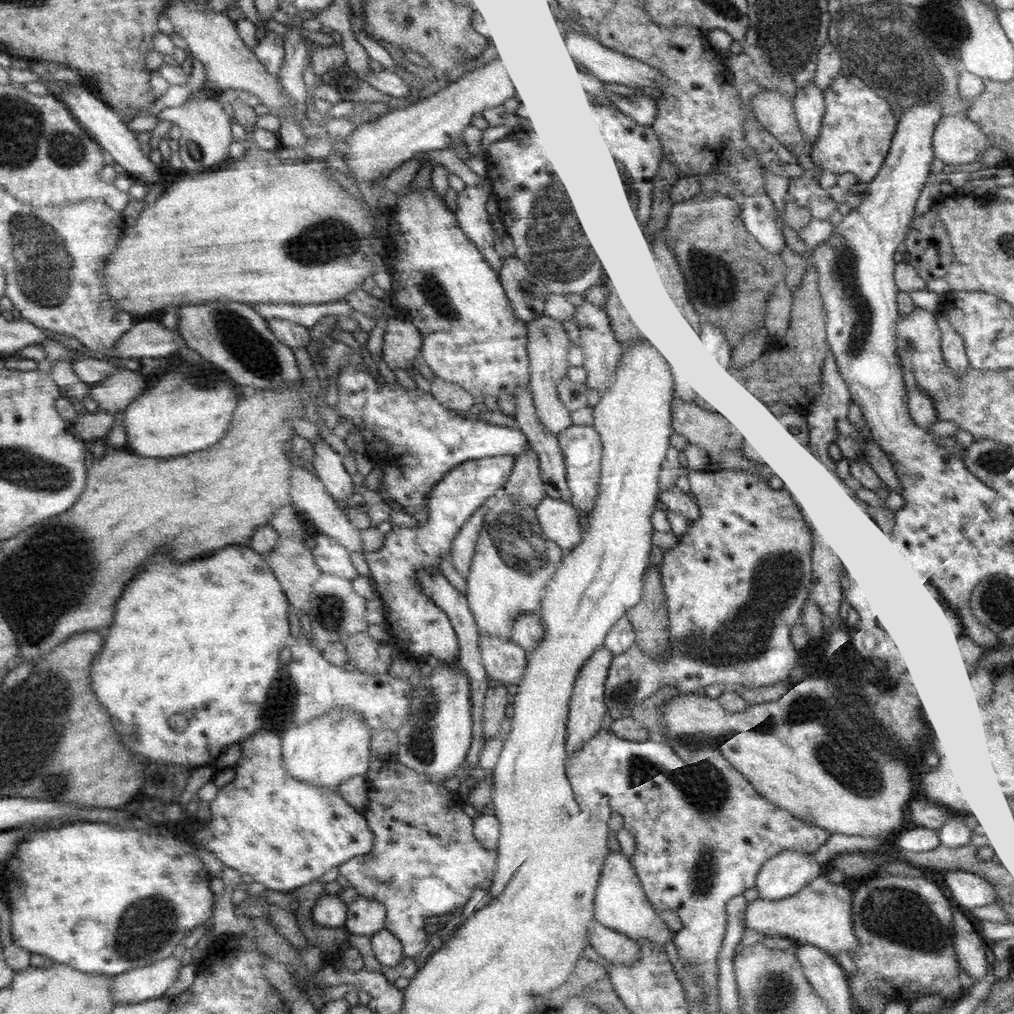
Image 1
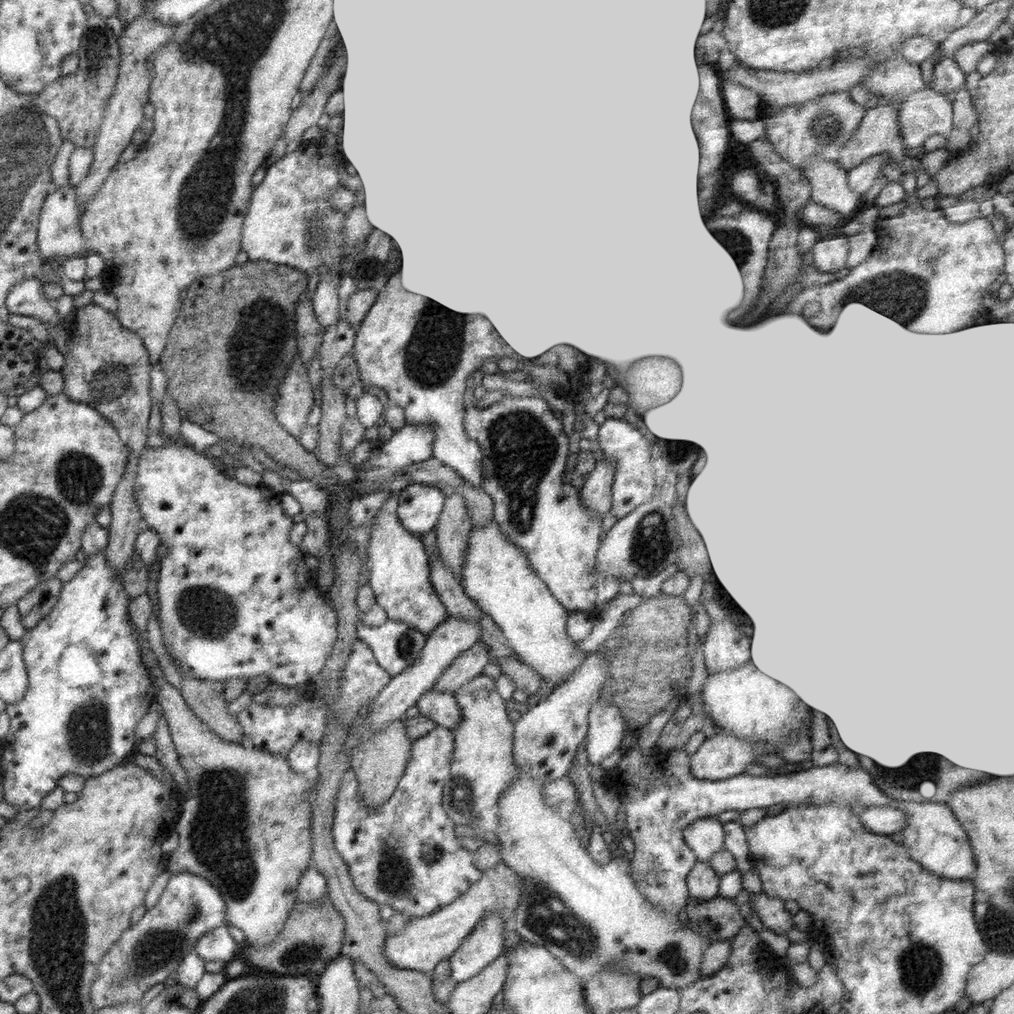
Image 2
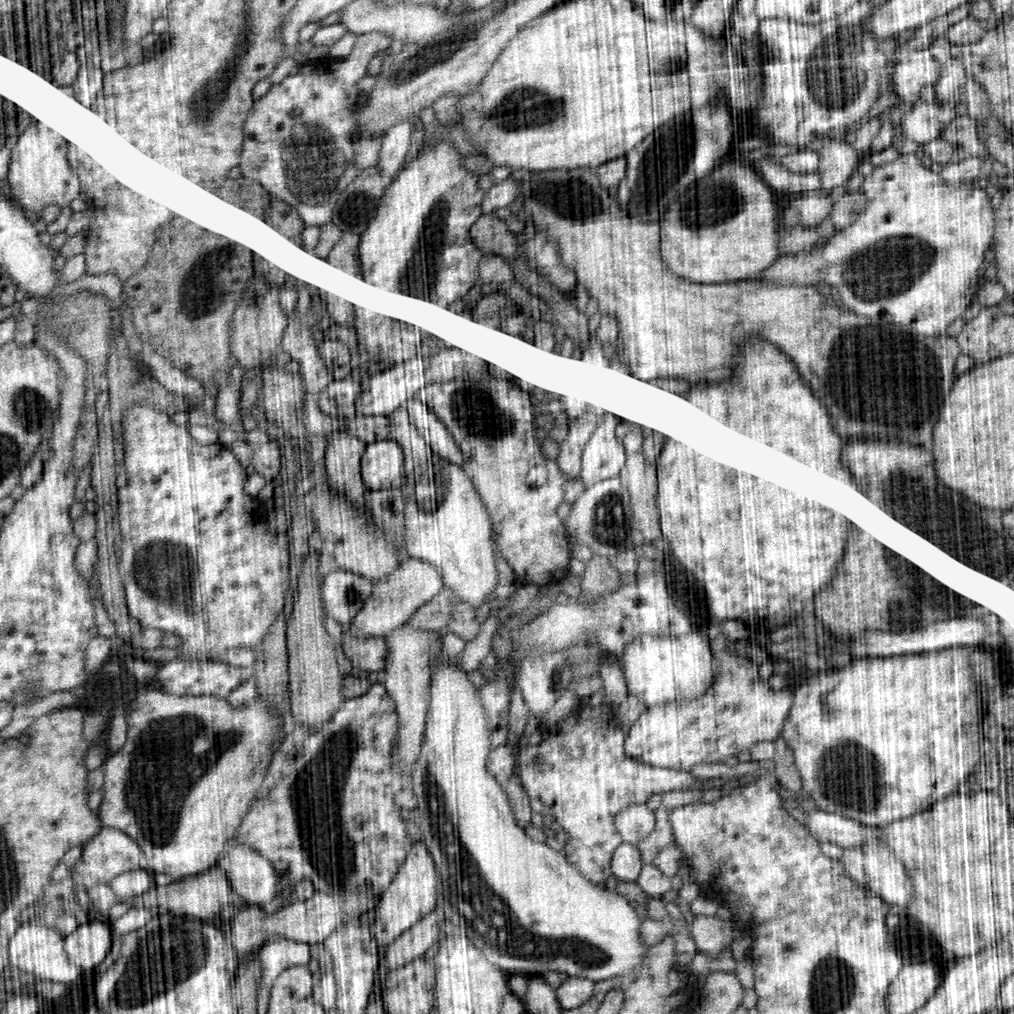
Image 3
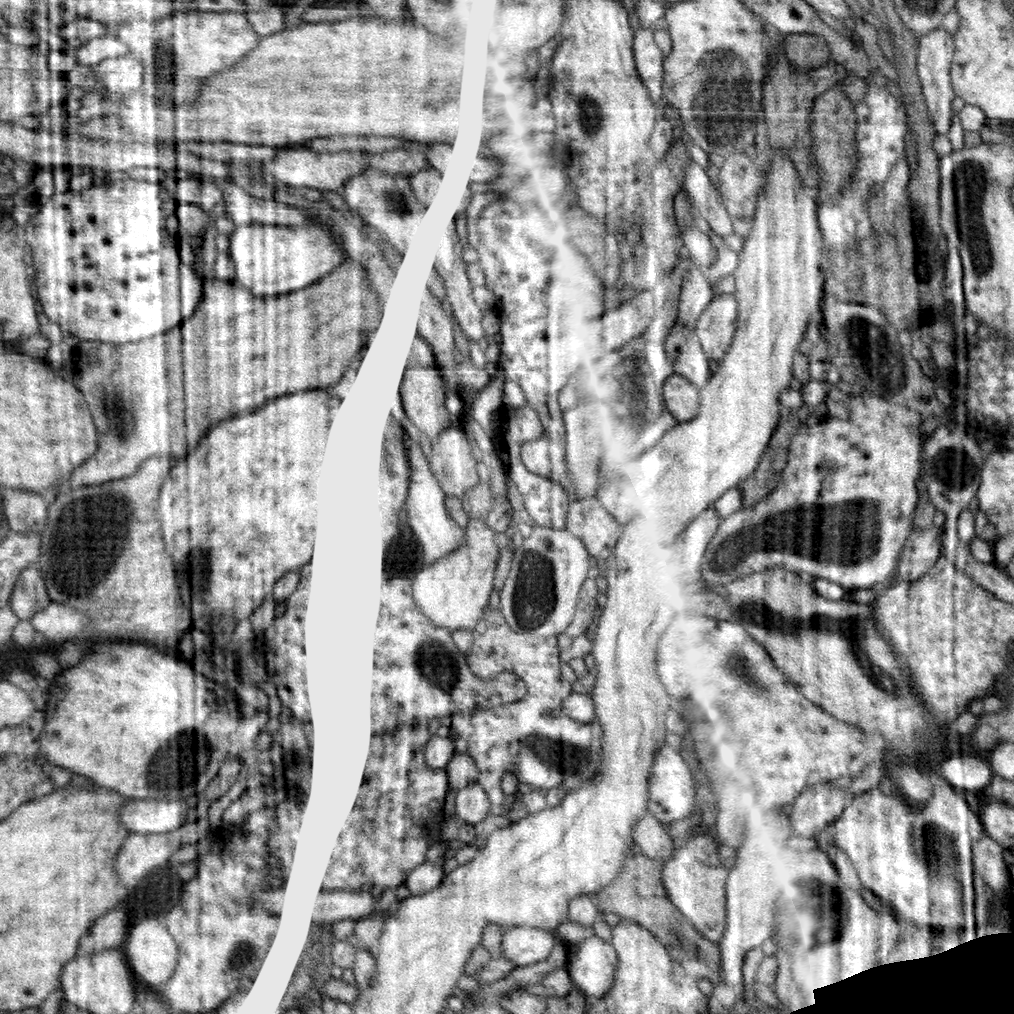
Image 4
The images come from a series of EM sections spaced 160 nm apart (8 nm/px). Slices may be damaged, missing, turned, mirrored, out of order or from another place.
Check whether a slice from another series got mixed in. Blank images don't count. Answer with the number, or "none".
none

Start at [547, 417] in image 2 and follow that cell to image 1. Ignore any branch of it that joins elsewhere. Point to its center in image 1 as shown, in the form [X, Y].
[421, 630]

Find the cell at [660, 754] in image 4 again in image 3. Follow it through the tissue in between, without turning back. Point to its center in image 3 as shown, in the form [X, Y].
[413, 892]

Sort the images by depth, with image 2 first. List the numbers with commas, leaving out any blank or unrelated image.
2, 3, 1, 4

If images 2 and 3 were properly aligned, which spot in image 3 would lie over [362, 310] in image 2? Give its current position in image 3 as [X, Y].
[347, 244]

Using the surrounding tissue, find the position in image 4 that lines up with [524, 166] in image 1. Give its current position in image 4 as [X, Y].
[704, 28]

